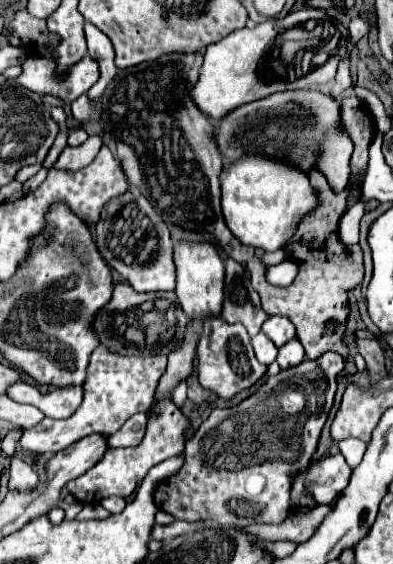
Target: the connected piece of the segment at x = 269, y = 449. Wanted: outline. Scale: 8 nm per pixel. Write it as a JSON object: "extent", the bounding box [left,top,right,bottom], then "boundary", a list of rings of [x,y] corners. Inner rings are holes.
{"extent":[157,352,345,526],"boundary":[[[333,352],[323,354],[317,362],[319,374],[313,376],[317,378],[315,382],[309,378],[309,360],[305,360],[297,368],[269,376],[237,410],[213,410],[187,440],[183,468],[157,486],[157,506],[173,518],[187,522],[213,520],[221,526],[281,524],[291,510],[293,482],[309,468],[317,450],[335,398],[335,378],[345,368],[345,360]],[[313,386],[317,386],[317,392],[309,392]],[[253,472],[263,472],[267,480],[263,492],[257,496],[245,490],[247,476]]]}

